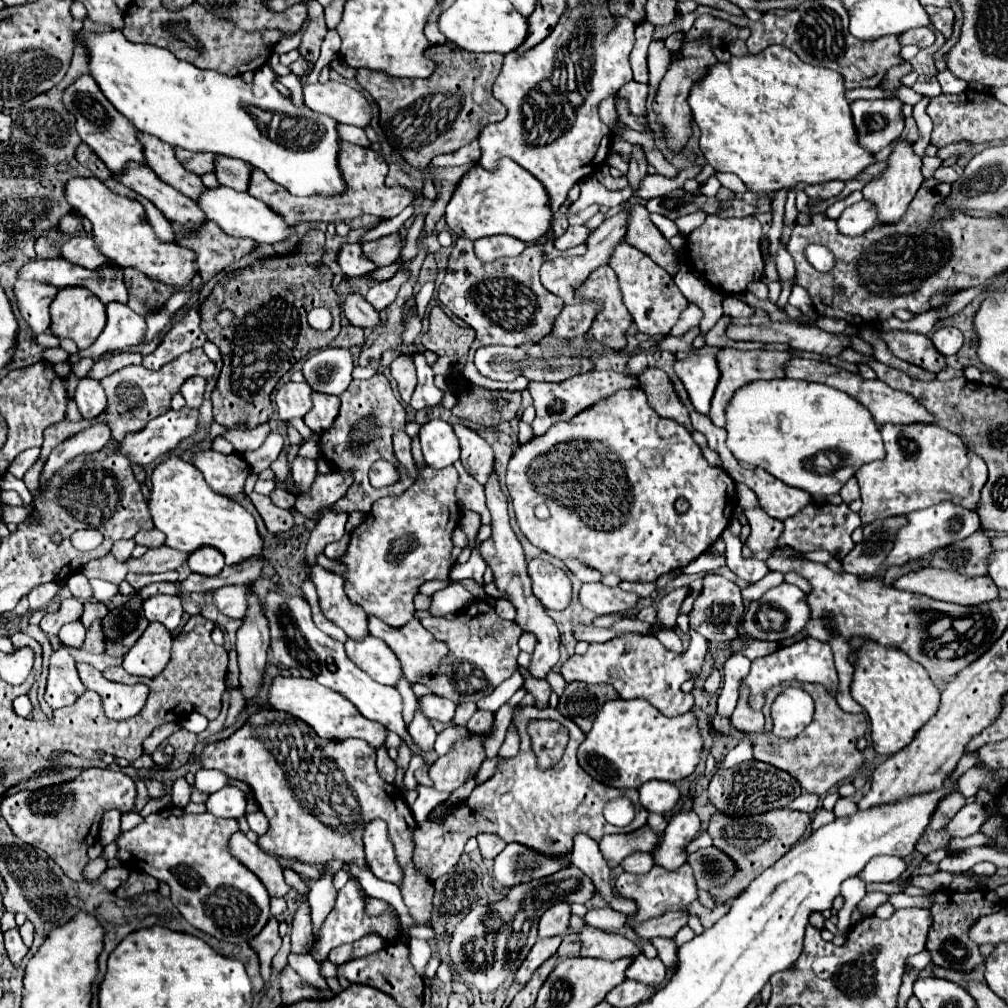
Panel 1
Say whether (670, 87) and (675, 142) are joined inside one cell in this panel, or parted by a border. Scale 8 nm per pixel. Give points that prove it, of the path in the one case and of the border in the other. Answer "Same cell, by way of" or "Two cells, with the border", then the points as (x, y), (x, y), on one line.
Same cell, by way of (670, 120)

